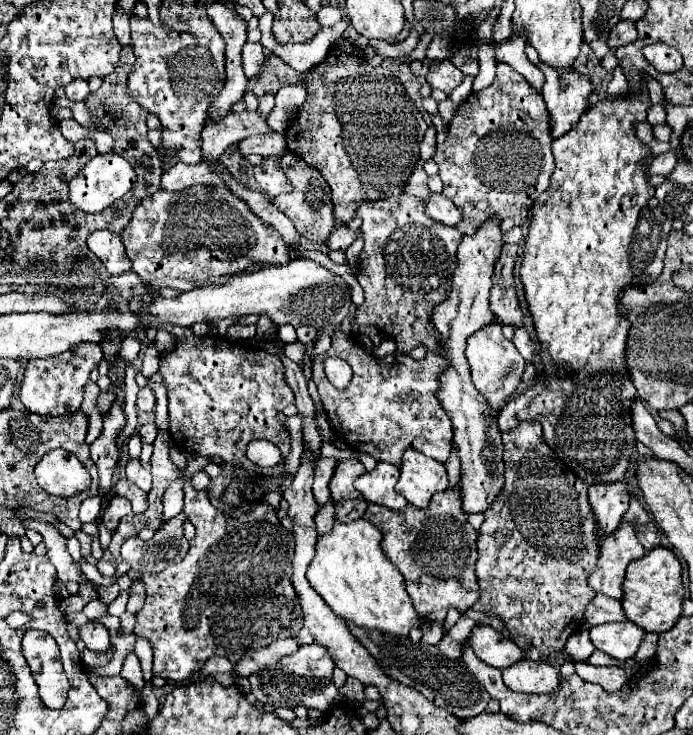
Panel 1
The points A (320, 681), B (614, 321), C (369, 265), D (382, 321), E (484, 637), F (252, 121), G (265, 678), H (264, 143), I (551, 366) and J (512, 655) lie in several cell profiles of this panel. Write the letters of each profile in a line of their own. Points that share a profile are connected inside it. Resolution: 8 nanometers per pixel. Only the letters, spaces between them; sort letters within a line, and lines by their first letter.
A G
B I
C D
E J
F
H

